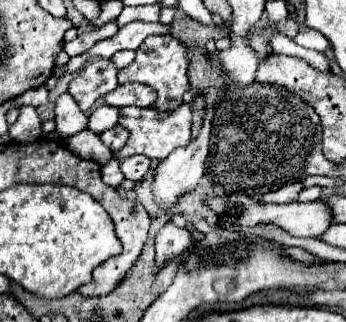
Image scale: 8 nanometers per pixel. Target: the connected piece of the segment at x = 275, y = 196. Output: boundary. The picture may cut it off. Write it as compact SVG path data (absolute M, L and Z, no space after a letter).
M298 181L296 185L286 185L282 189L276 189L276 191L270 191L268 195L262 197L264 203L290 203L294 199L298 199L300 191L304 189L304 183Z

